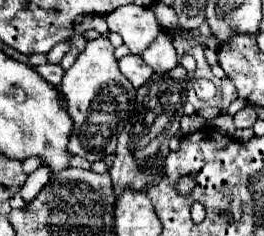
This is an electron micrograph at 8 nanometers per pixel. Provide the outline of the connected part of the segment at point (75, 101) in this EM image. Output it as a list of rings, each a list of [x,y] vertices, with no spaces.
[[[107,37],[89,41],[73,67],[65,71],[59,85],[59,91],[67,101],[67,111],[75,123],[67,149],[69,153],[81,155],[89,161],[97,161],[115,151],[117,135],[129,121],[131,109],[135,109],[135,87],[119,71],[113,49],[115,47]]]

